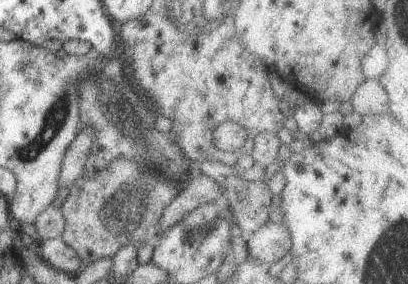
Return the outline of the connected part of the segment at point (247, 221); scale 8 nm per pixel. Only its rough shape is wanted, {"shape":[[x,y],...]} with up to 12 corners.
{"shape":[[205,161],[204,175],[225,187],[245,239],[269,221],[266,180],[242,180],[234,167]]}

